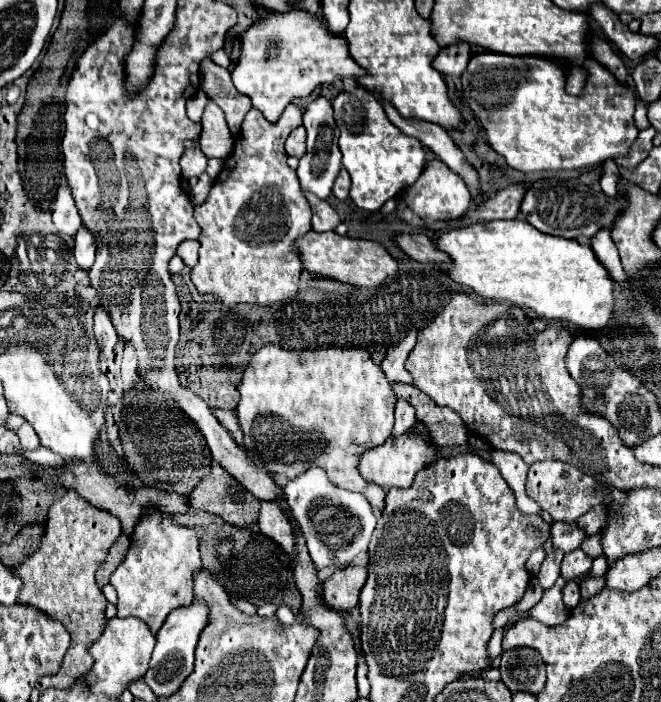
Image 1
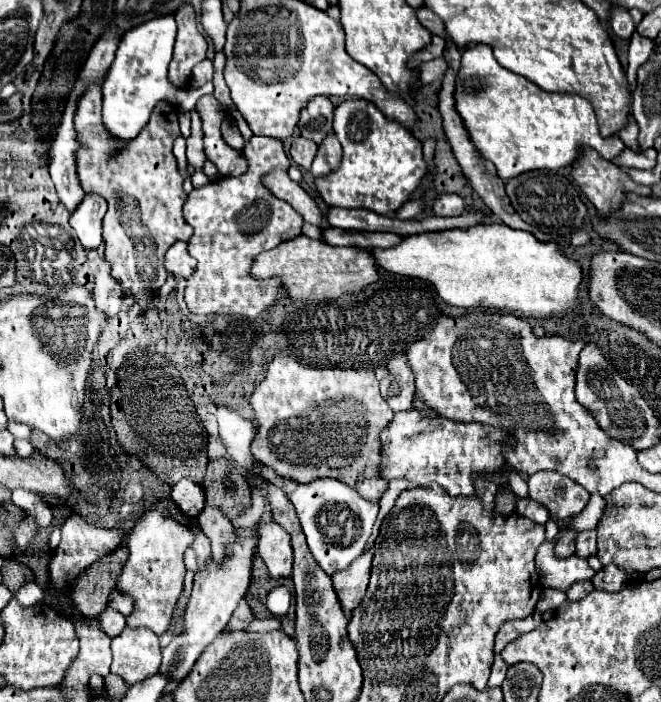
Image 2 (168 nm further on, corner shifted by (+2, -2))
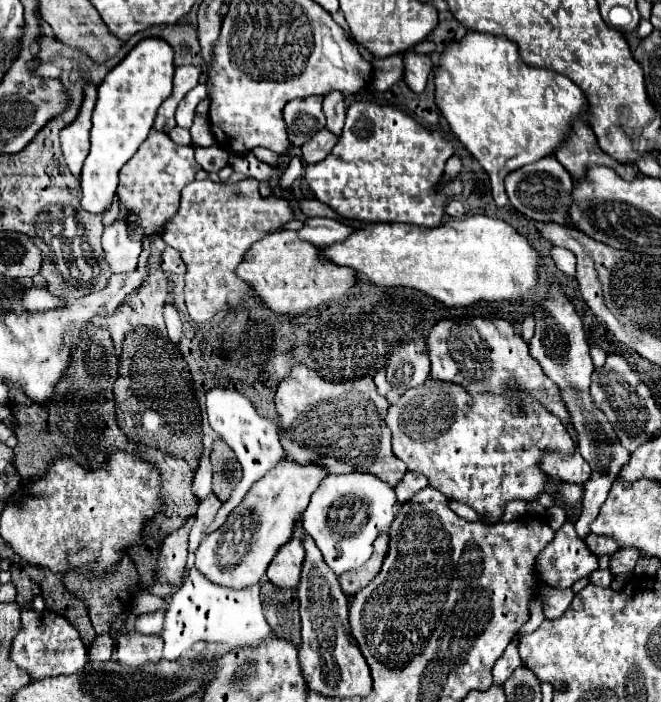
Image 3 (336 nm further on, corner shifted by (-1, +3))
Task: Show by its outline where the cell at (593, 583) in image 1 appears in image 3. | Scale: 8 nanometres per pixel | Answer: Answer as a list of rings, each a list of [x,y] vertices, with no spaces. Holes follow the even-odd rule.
[[[628,547],[628,549],[618,549],[618,551],[610,557],[610,573],[612,573],[612,575],[632,573],[638,557],[640,557],[640,553],[638,553],[636,549],[632,549],[632,547]]]

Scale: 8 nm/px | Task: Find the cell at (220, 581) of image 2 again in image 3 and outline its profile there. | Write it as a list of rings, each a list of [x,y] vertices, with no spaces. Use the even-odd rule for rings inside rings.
[[[280,461],[270,473],[252,485],[244,501],[228,515],[224,525],[204,537],[196,549],[196,569],[216,585],[230,589],[248,589],[258,585],[276,551],[292,537],[300,513],[306,509],[310,495],[318,489],[326,471],[316,465],[298,465]],[[218,563],[234,563],[232,567]]]

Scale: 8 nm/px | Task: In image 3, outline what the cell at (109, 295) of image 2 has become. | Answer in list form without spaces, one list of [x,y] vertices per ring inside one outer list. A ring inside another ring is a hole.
[[[116,221],[112,227],[104,229],[102,249],[104,249],[104,261],[108,263],[114,275],[134,271],[142,251],[140,243],[128,239],[128,229],[124,221]]]

